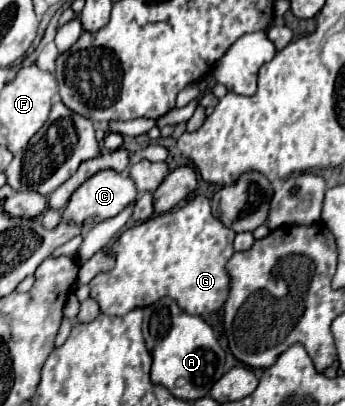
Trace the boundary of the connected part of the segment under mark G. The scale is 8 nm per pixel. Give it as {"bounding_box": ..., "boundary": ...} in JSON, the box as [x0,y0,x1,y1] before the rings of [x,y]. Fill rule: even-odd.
{"bounding_box":[90,195,236,315],"boundary":[[[204,195],[190,199],[184,207],[172,209],[164,215],[154,215],[144,223],[138,223],[124,231],[108,249],[114,257],[114,267],[106,273],[98,273],[90,281],[90,297],[98,301],[100,311],[106,315],[126,315],[132,309],[148,307],[162,297],[172,297],[178,307],[190,315],[206,315],[224,307],[230,293],[230,275],[226,271],[228,259],[234,255],[232,241],[236,233],[224,227],[210,209],[210,201]]]}

